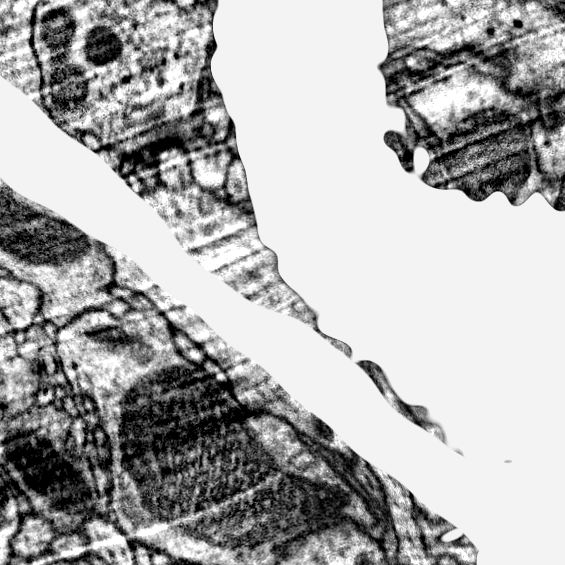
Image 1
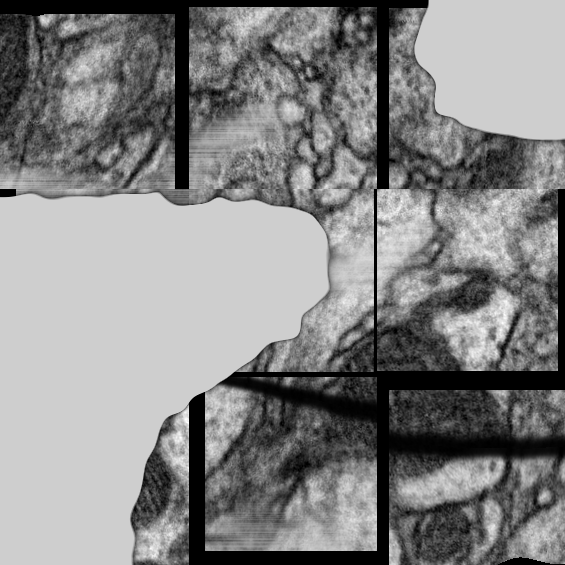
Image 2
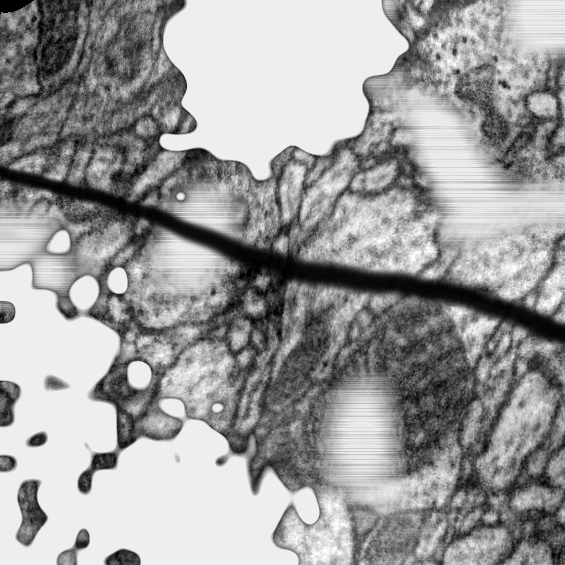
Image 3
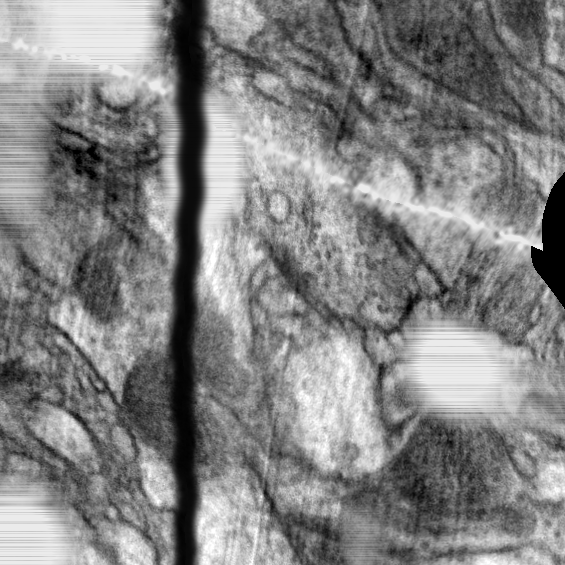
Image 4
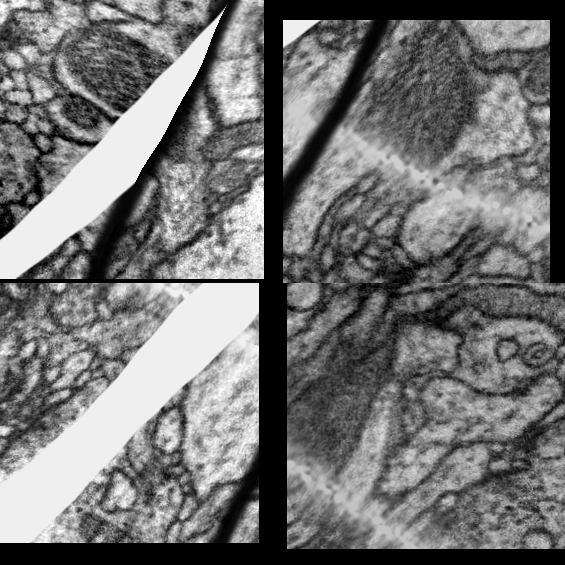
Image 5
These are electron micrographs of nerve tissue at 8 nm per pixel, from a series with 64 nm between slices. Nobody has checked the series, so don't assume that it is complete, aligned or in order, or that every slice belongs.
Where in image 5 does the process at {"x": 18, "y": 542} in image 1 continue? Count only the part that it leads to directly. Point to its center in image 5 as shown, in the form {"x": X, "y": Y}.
{"x": 498, "y": 261}

